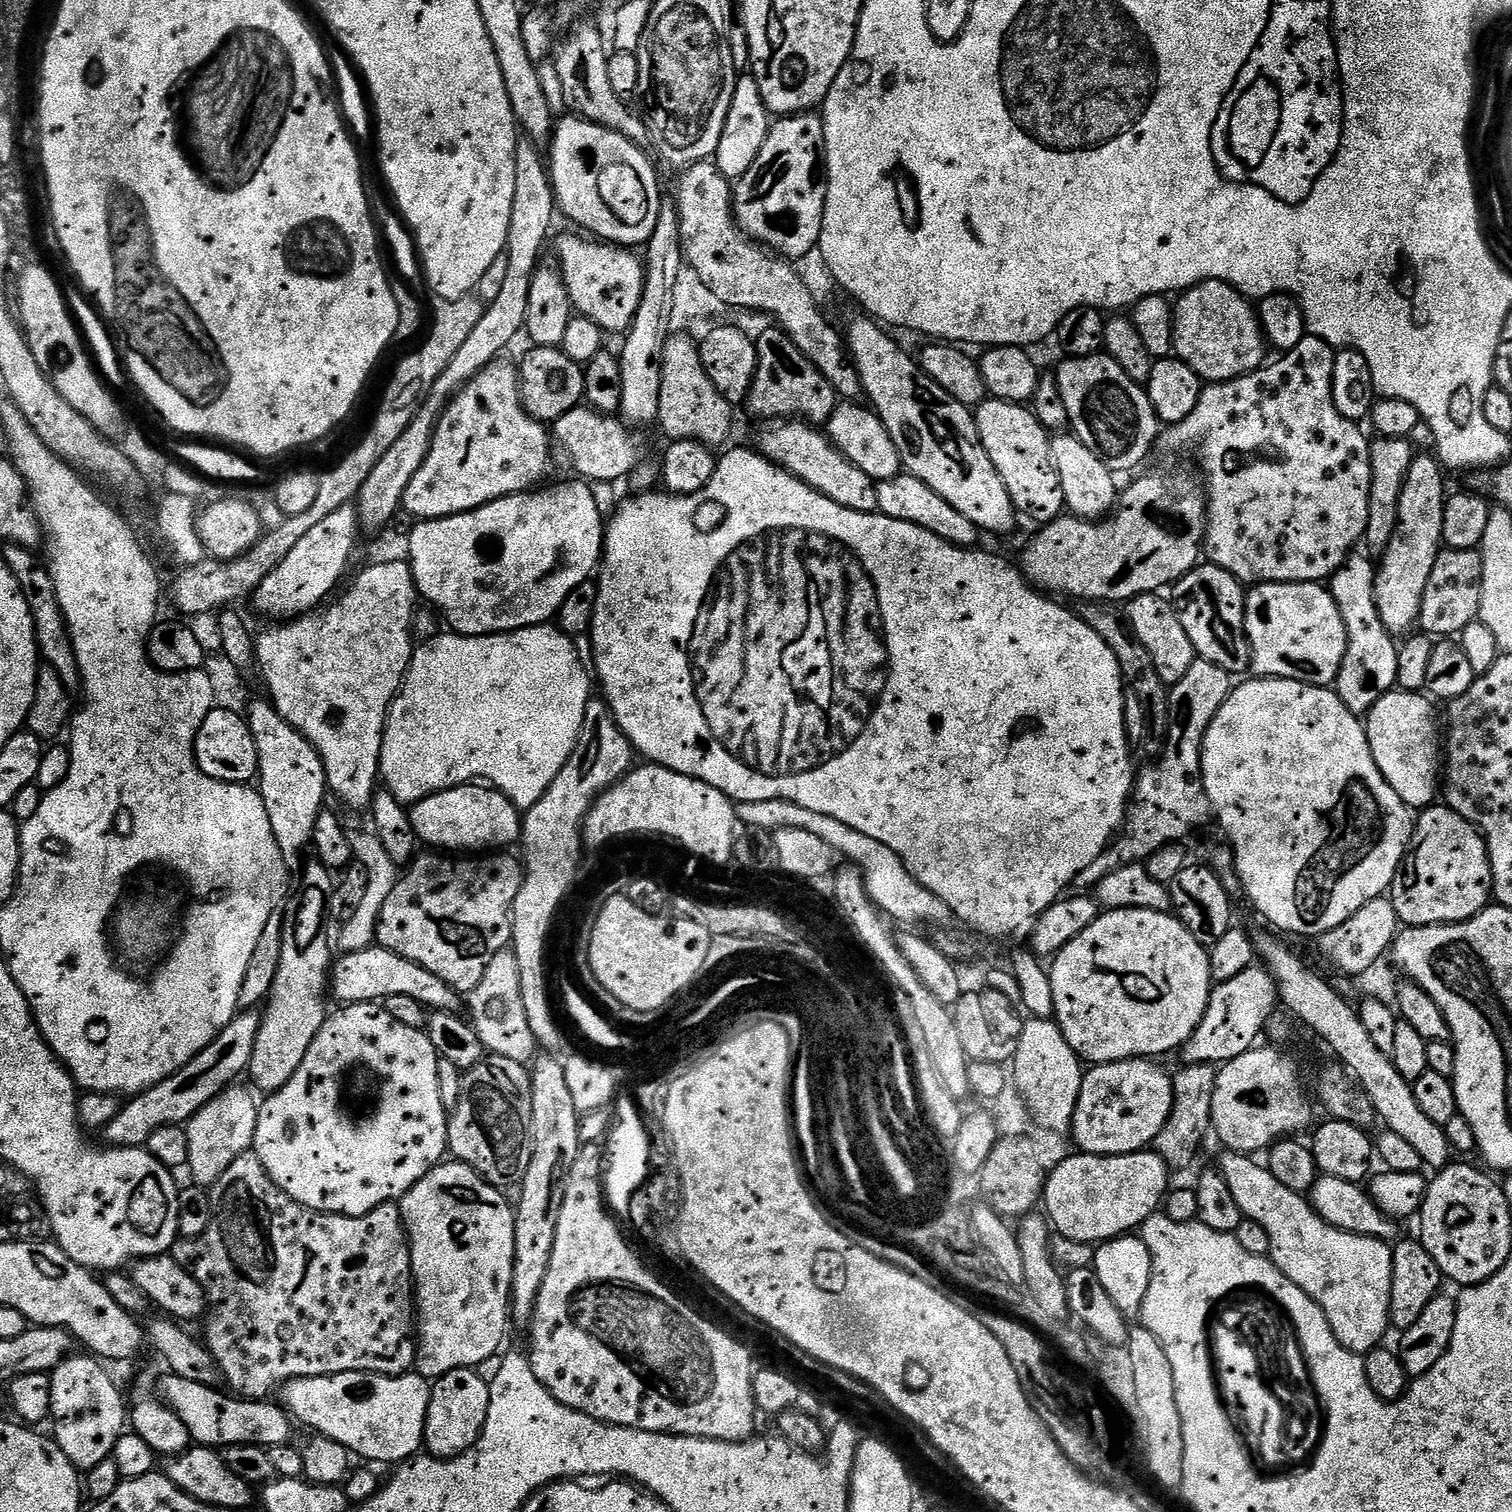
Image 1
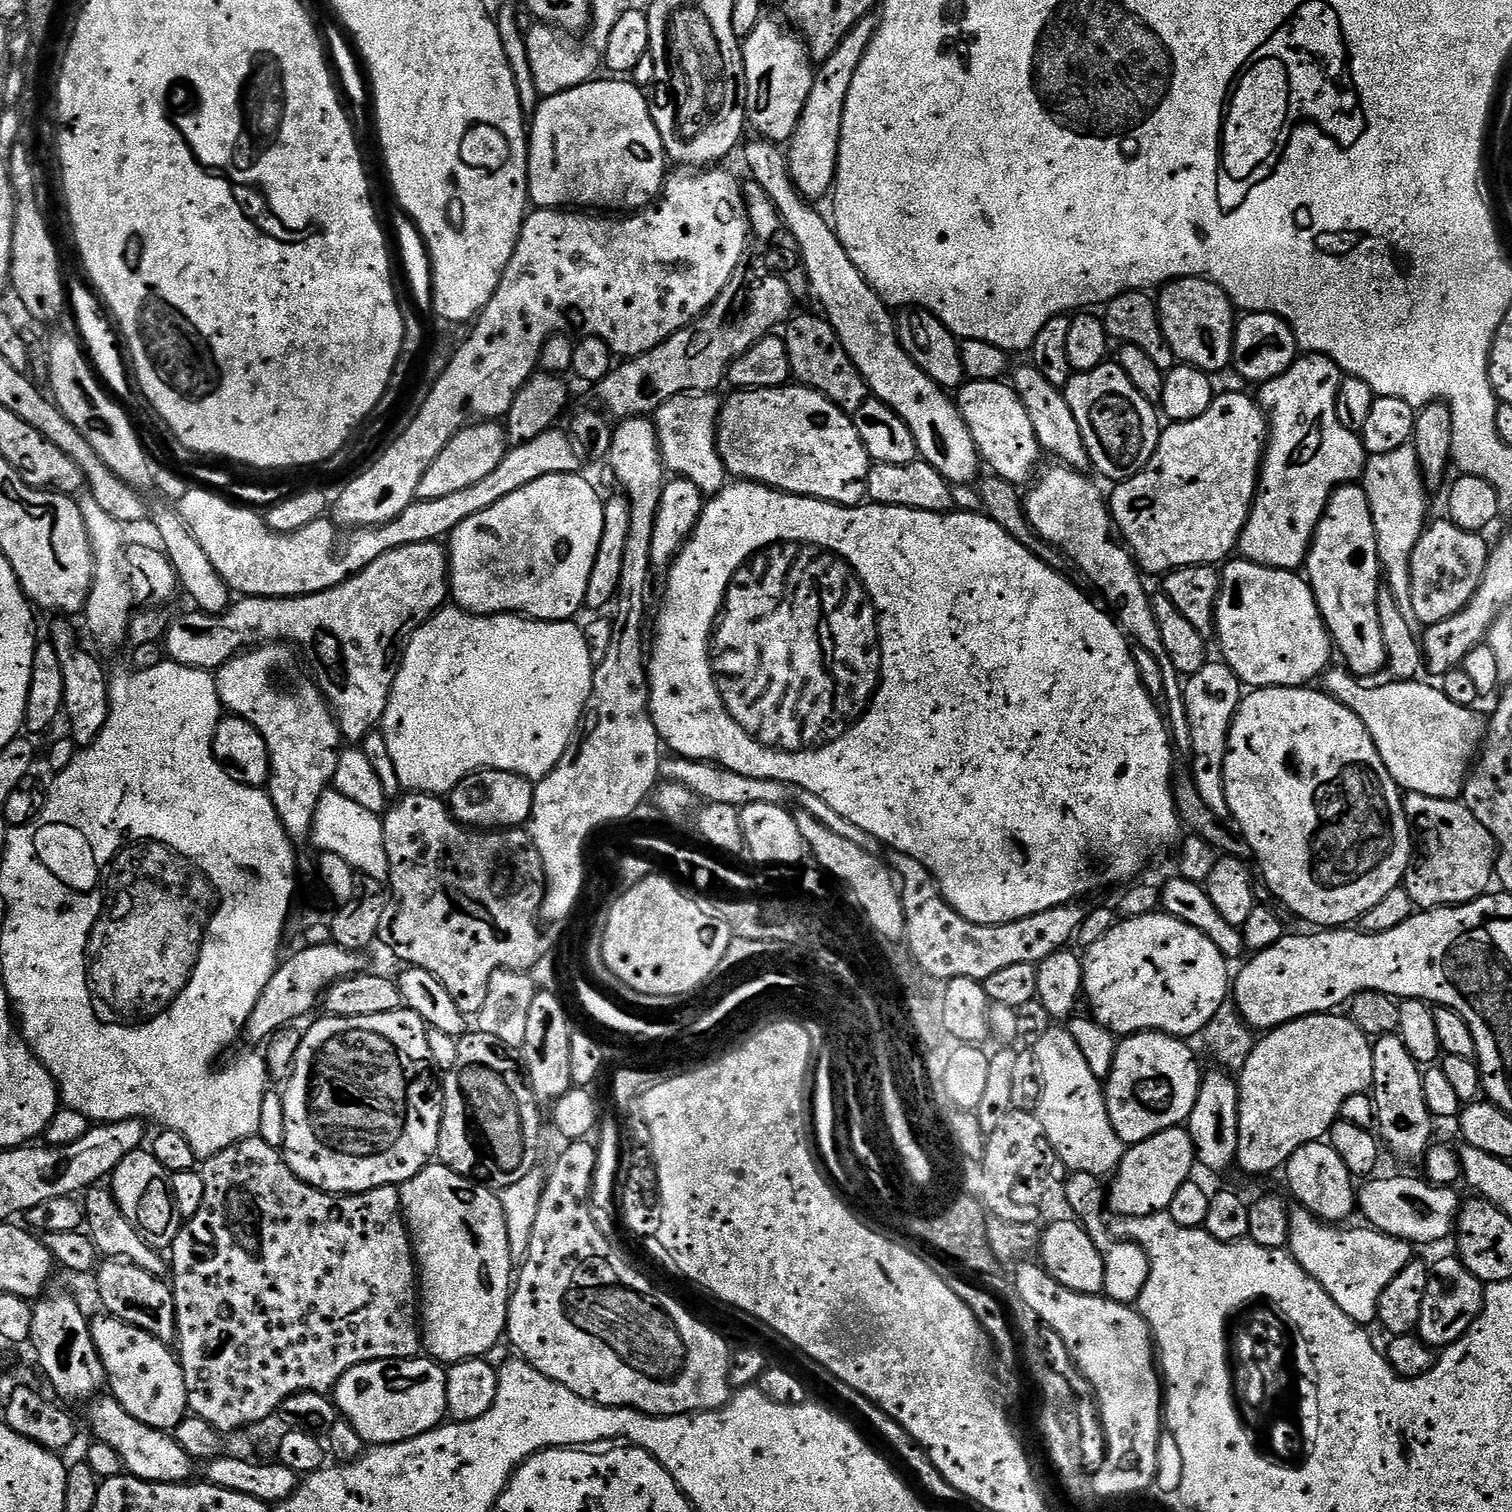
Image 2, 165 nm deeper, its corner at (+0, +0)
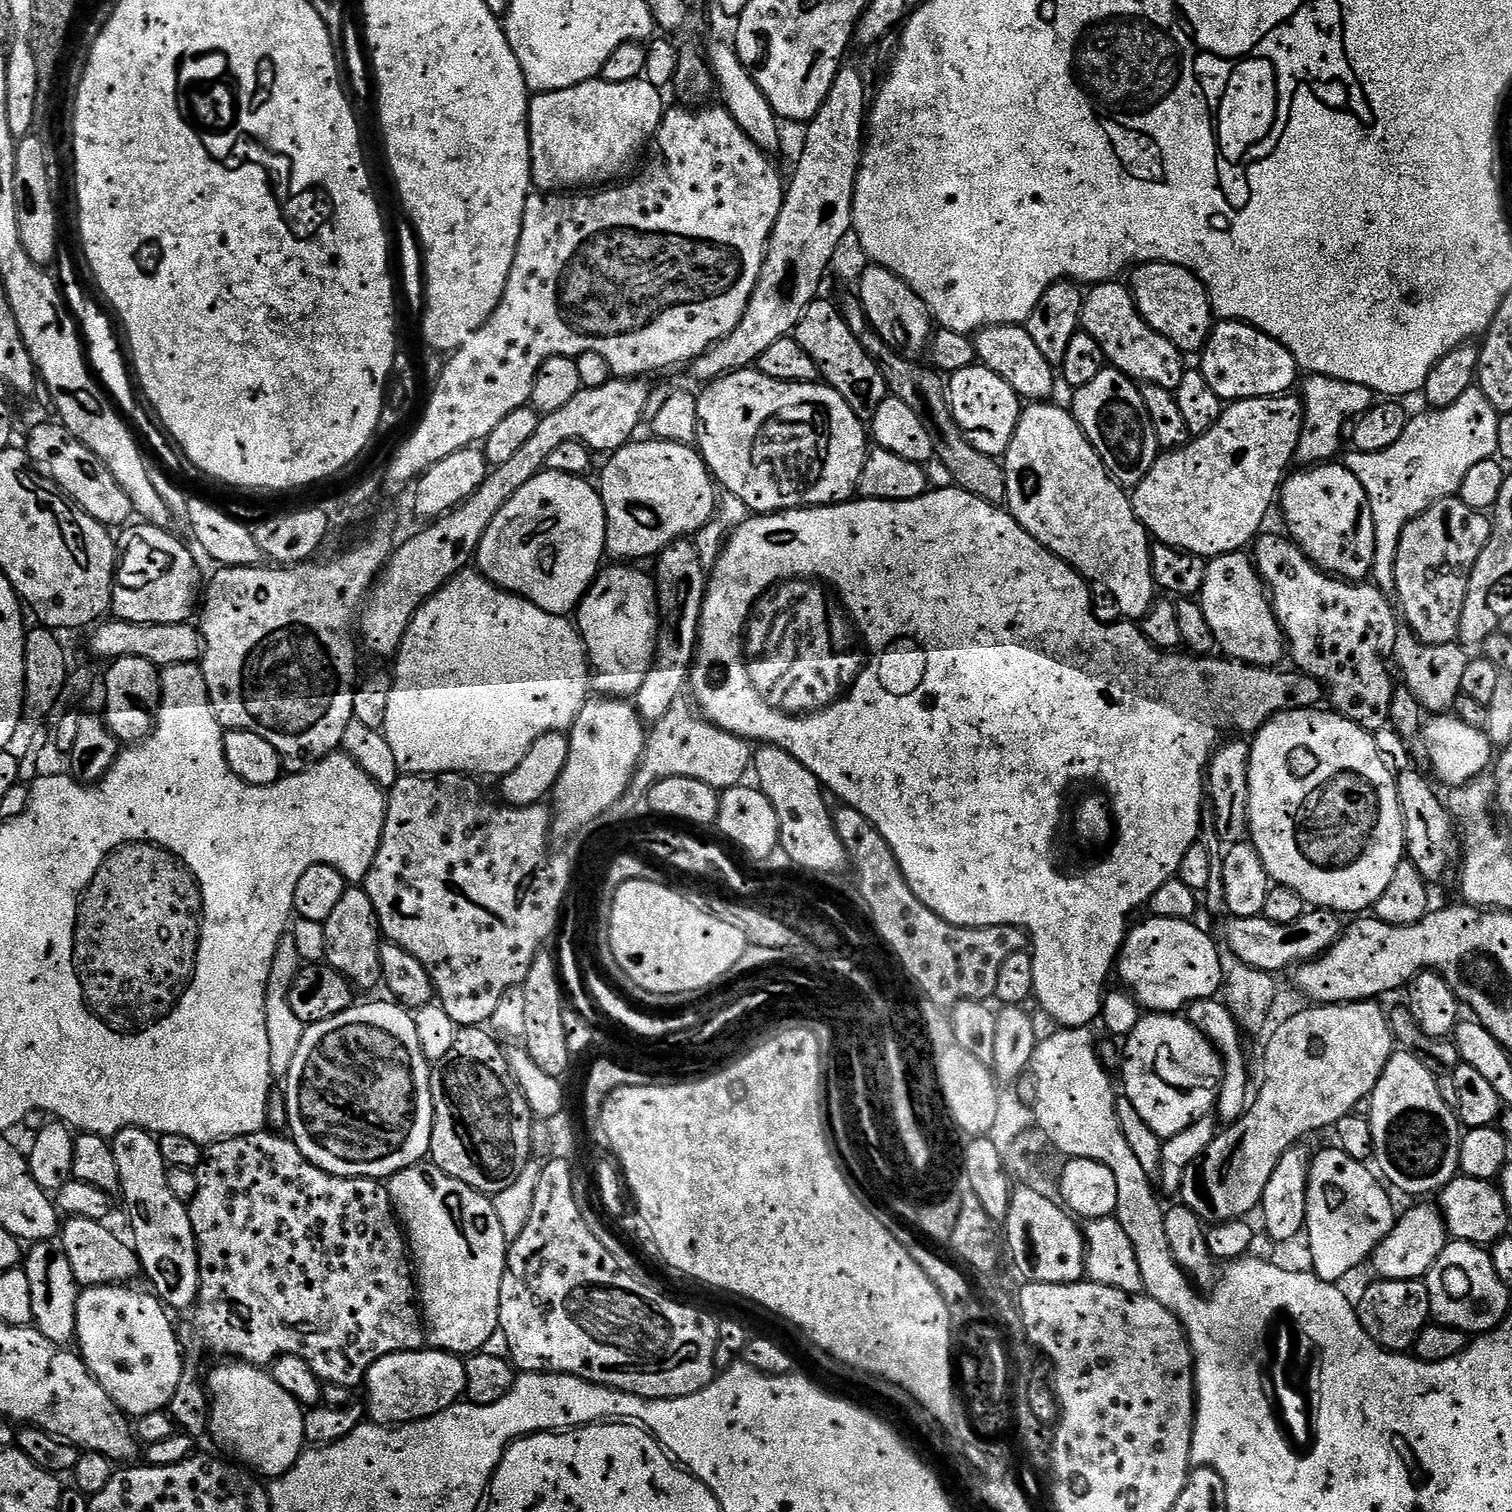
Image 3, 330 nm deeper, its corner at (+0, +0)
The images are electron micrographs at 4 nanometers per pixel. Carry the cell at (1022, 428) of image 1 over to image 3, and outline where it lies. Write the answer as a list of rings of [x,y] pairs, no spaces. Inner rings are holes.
[[[979,362],[966,370],[951,373],[946,383],[954,418],[964,431],[964,437],[974,446],[974,450],[987,456],[1003,457],[1004,451],[1014,438],[1014,430],[1018,426],[1022,411],[1022,401],[1016,391],[998,374],[994,374],[994,370]]]

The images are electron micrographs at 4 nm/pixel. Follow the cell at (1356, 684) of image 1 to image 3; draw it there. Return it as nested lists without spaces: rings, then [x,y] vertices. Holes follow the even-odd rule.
[[[1320,462],[1300,471],[1293,471],[1278,492],[1287,535],[1322,571],[1349,582],[1367,581],[1374,566],[1374,518],[1362,482],[1340,462]]]

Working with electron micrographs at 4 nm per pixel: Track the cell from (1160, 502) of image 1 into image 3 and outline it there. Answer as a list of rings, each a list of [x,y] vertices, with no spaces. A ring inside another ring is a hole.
[[[1285,394],[1283,396],[1267,396],[1266,398],[1250,398],[1249,400],[1234,400],[1231,401],[1225,407],[1224,413],[1218,418],[1218,422],[1214,426],[1210,426],[1210,430],[1206,430],[1206,434],[1202,434],[1201,436],[1197,436],[1188,441],[1188,444],[1185,448],[1174,448],[1171,450],[1164,450],[1157,455],[1156,463],[1153,464],[1152,469],[1146,473],[1144,477],[1141,478],[1139,484],[1135,485],[1131,489],[1130,492],[1130,499],[1132,501],[1132,509],[1134,510],[1134,514],[1136,515],[1136,519],[1140,521],[1140,525],[1143,526],[1149,534],[1149,537],[1153,541],[1165,544],[1166,546],[1170,546],[1171,548],[1180,548],[1184,552],[1189,552],[1190,554],[1194,554],[1195,556],[1202,556],[1205,558],[1211,558],[1214,556],[1224,556],[1227,552],[1239,552],[1241,550],[1247,549],[1248,547],[1261,535],[1262,529],[1260,527],[1264,524],[1264,519],[1268,516],[1268,511],[1271,508],[1274,508],[1274,505],[1277,503],[1278,500],[1278,489],[1283,485],[1286,479],[1286,473],[1289,471],[1288,463],[1293,463],[1295,454],[1296,454],[1296,447],[1298,446],[1298,442],[1300,441],[1300,435],[1302,434],[1302,430],[1304,429],[1304,406],[1301,400],[1301,397],[1296,394]]]

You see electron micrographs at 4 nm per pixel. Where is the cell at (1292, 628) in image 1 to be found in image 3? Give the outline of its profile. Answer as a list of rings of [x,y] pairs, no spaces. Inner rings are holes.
[[[1243,551],[1227,552],[1224,556],[1214,556],[1208,560],[1208,569],[1204,585],[1200,591],[1198,602],[1206,614],[1206,622],[1210,622],[1210,630],[1214,630],[1219,651],[1225,657],[1242,664],[1253,664],[1255,668],[1270,668],[1279,665],[1279,660],[1286,656],[1286,641],[1284,632],[1272,613],[1272,601],[1266,595],[1266,585],[1256,571],[1256,565],[1251,555]]]

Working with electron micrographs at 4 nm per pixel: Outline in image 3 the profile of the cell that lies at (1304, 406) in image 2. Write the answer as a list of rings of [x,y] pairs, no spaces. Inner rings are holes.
[[[1309,375],[1308,381],[1304,384],[1302,391],[1302,403],[1304,406],[1304,429],[1300,435],[1300,441],[1296,447],[1295,459],[1301,460],[1301,465],[1312,466],[1317,462],[1328,462],[1333,459],[1332,456],[1339,448],[1342,448],[1340,433],[1342,424],[1347,420],[1356,420],[1363,412],[1369,412],[1374,403],[1374,393],[1366,386],[1358,386],[1354,382],[1342,382],[1338,378],[1329,376]]]

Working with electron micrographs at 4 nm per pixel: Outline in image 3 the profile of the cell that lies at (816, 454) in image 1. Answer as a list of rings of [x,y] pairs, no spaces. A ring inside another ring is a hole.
[[[755,367],[744,368],[741,372],[730,372],[726,376],[719,376],[717,380],[705,383],[703,388],[704,393],[701,391],[696,397],[696,401],[698,402],[698,434],[696,435],[696,444],[698,445],[700,457],[704,459],[704,465],[708,467],[709,472],[712,473],[717,485],[719,485],[724,492],[729,492],[730,494],[736,495],[738,498],[740,498],[748,507],[749,513],[767,514],[770,512],[786,512],[789,508],[819,508],[829,504],[842,504],[851,501],[853,497],[857,495],[860,475],[862,474],[862,466],[864,465],[864,460],[867,458],[870,451],[870,436],[866,431],[865,421],[856,417],[854,410],[850,410],[850,406],[846,402],[846,398],[842,398],[842,394],[838,394],[838,390],[828,387],[828,385],[823,382],[813,382],[811,384],[791,384],[790,382],[778,382],[774,378],[766,378],[766,374],[757,372]]]

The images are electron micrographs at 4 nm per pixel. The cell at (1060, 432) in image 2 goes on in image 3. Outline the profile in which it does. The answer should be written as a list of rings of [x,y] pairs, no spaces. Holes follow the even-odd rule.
[[[994,324],[980,329],[975,333],[974,339],[977,361],[1003,378],[1016,391],[1021,401],[1048,402],[1053,399],[1052,391],[1056,388],[1056,380],[1058,384],[1057,373],[1054,365],[1042,358],[1027,327],[1019,324]]]

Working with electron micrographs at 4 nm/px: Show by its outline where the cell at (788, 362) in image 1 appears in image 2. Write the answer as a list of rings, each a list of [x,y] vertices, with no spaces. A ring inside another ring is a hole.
[[[793,315],[782,328],[786,354],[792,371],[791,379],[797,385],[821,392],[843,412],[856,413],[870,398],[868,383],[864,381],[862,374],[858,374],[858,366],[850,362],[850,354],[846,354],[838,334],[823,315],[795,316]]]

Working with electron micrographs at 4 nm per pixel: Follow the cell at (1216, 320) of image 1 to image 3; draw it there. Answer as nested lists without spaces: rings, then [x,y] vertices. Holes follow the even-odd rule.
[[[1152,262],[1141,264],[1131,269],[1132,284],[1130,291],[1136,299],[1136,308],[1140,317],[1162,334],[1170,343],[1179,348],[1181,353],[1199,353],[1212,333],[1214,313],[1212,303],[1208,301],[1208,292],[1204,284],[1190,270],[1177,264]]]

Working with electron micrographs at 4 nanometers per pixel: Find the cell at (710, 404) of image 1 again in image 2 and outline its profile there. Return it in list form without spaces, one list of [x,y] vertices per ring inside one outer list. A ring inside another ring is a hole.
[[[685,394],[670,398],[656,409],[654,423],[660,443],[660,456],[665,469],[673,477],[689,480],[698,486],[705,497],[711,498],[721,492],[730,477],[718,454],[716,424],[720,421],[721,397],[716,394]]]

